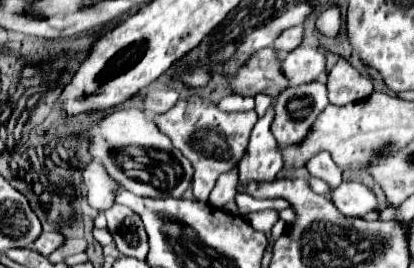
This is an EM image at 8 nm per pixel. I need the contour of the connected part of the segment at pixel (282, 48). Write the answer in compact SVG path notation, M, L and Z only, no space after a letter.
M294 26L294 28L288 28L284 30L276 40L274 40L274 48L278 52L290 52L294 50L300 42L302 42L302 26Z

